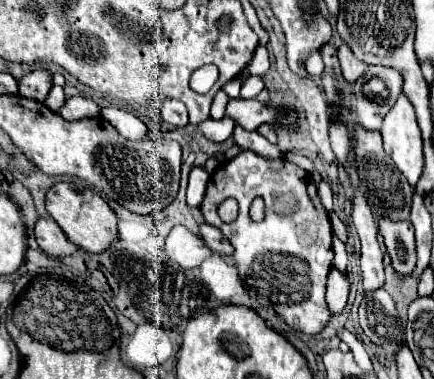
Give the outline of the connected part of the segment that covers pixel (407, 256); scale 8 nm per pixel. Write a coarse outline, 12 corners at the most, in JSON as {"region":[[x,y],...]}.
{"region":[[376,213],[379,229],[398,274],[416,264],[414,227]]}

